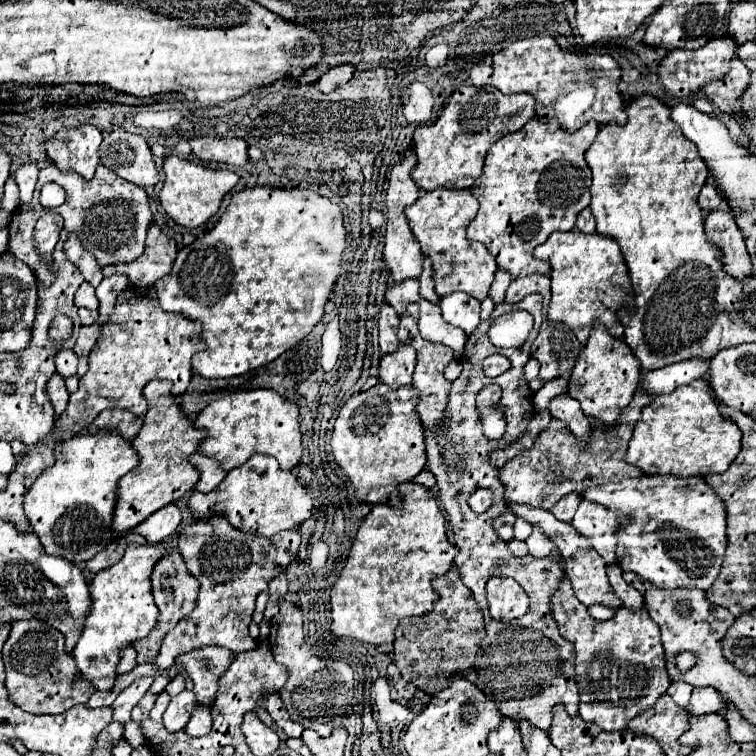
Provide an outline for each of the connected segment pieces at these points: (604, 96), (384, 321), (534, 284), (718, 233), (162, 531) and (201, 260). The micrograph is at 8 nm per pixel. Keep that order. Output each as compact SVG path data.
M544 35L544 37L528 37L528 39L520 39L520 41L514 41L514 43L510 43L508 47L504 47L504 49L500 49L498 53L494 53L494 73L492 73L492 85L496 87L496 89L500 89L502 93L520 93L520 91L526 91L526 93L532 93L534 97L536 97L536 117L540 119L540 121L550 121L552 119L552 115L560 121L560 127L564 129L564 131L570 131L570 133L574 133L574 131L578 131L582 125L586 125L590 119L594 119L598 125L608 125L608 123L616 123L616 125L624 125L626 121L628 121L628 115L626 115L626 101L624 101L624 97L622 97L622 93L618 91L618 81L620 81L620 67L618 67L618 63L614 61L614 57L610 57L610 55L598 55L598 53L586 53L586 55L576 55L576 53L570 53L570 51L566 51L566 49L562 49L558 43L556 43L556 39L552 39L552 37L548 37L548 35Z
M384 303L378 313L378 345L382 353L396 351L396 347L400 345L400 341L396 339L398 321L400 317L396 315L396 311L388 303Z
M526 275L526 277L514 279L506 291L505 302L509 304L518 303L520 297L524 297L528 293L540 293L544 297L544 307L548 307L548 301L550 301L550 279L548 279L548 275Z
M716 209L706 215L706 237L722 249L724 269L732 277L744 279L746 275L752 275L752 263L746 251L744 235L728 211Z
M170 503L164 509L152 513L144 523L136 525L134 531L144 535L150 543L160 543L160 541L168 539L178 529L180 521L182 521L180 509L176 507L176 503Z
M252 187L252 189L244 189L232 195L230 205L226 207L226 211L222 213L220 221L214 225L214 229L206 231L202 237L198 237L192 245L186 245L178 251L178 257L174 261L174 267L168 275L164 275L162 279L158 279L154 283L154 289L158 293L160 305L164 311L174 311L174 313L182 313L188 319L198 319L202 323L202 339L206 341L208 349L200 351L192 357L192 371L208 377L208 379L218 379L218 377L234 377L234 375L242 375L250 369L262 367L270 361L274 361L276 357L280 357L286 349L294 347L298 341L302 341L312 327L322 319L324 315L324 303L328 301L328 295L332 291L332 285L336 283L338 271L340 271L340 261L342 261L342 251L346 247L346 231L342 225L342 211L336 203L332 203L330 199L318 195L316 191L310 189L276 189L276 187Z

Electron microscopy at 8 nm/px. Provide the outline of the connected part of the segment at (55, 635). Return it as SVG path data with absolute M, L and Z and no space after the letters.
M16 621L4 643L6 689L10 699L28 713L58 715L74 705L86 703L94 693L90 683L76 679L76 661L64 649L64 635L44 621Z

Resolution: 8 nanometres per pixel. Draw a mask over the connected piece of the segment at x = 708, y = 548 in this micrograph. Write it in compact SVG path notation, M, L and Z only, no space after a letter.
M644 475L624 483L604 483L588 487L580 493L582 499L604 505L614 511L614 495L618 497L620 511L628 513L628 525L622 525L616 545L616 561L624 571L636 573L640 579L654 583L660 589L702 589L706 591L718 577L724 549L726 549L726 511L722 499L704 483L702 477L674 477L674 475Z

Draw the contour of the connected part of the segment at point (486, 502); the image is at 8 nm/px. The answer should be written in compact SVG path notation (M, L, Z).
M478 489L470 499L468 505L474 513L484 513L492 505L492 491L490 489Z

